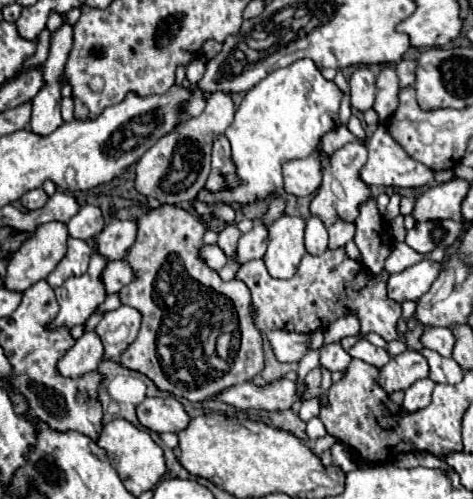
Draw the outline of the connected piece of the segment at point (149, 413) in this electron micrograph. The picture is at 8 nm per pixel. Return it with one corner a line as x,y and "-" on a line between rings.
146,397
138,403
136,417
154,433
178,433
190,421
188,413
174,397

